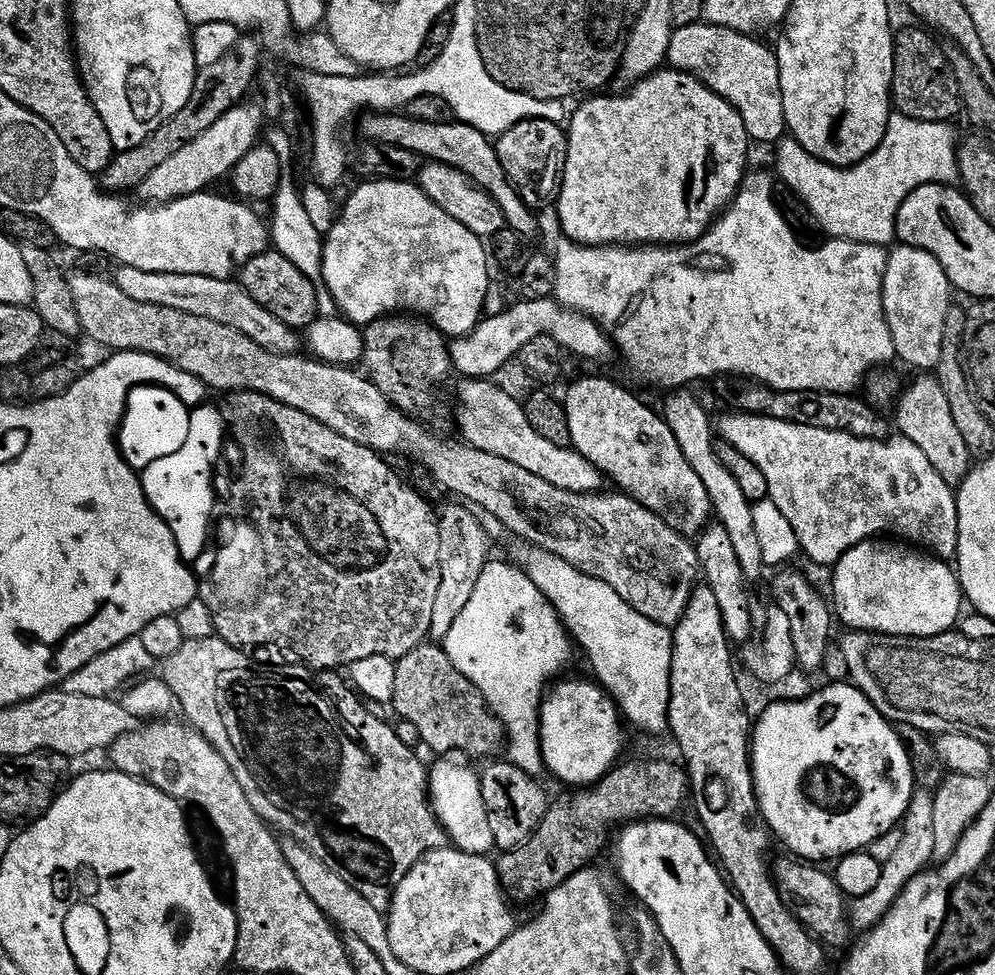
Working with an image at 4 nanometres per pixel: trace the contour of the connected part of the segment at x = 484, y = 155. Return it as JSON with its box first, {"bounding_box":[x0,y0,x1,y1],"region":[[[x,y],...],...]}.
{"bounding_box":[360,114,498,193],"region":[[[368,114],[363,117],[360,128],[364,131],[364,140],[379,145],[389,144],[402,150],[410,150],[415,156],[428,162],[445,164],[456,168],[478,185],[483,192],[495,193],[498,165],[496,163],[495,143],[484,132],[474,126],[451,122],[452,124],[431,124],[428,120],[411,120],[408,114]]]}

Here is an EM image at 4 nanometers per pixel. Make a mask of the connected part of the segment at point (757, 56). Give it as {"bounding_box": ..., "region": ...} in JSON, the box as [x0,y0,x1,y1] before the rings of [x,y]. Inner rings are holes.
{"bounding_box":[667,22,788,144],"region":[[[707,22],[693,24],[690,28],[677,28],[670,38],[667,63],[675,71],[696,76],[706,87],[714,90],[714,94],[730,102],[746,126],[749,141],[776,144],[788,132],[786,109],[782,106],[782,82],[775,51],[756,40],[759,39]],[[708,44],[717,44],[720,49],[715,52],[708,48]]]}

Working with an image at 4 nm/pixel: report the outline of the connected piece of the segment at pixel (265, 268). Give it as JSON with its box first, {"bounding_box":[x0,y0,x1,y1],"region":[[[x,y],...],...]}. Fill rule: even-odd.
{"bounding_box":[238,250,317,330],"region":[[[269,250],[258,254],[239,269],[238,280],[252,295],[254,302],[258,302],[258,306],[270,310],[270,314],[274,314],[274,318],[278,318],[278,322],[282,322],[286,327],[293,330],[308,330],[317,322],[315,288],[310,279],[294,266],[294,262],[289,260],[283,251],[280,253]]]}

